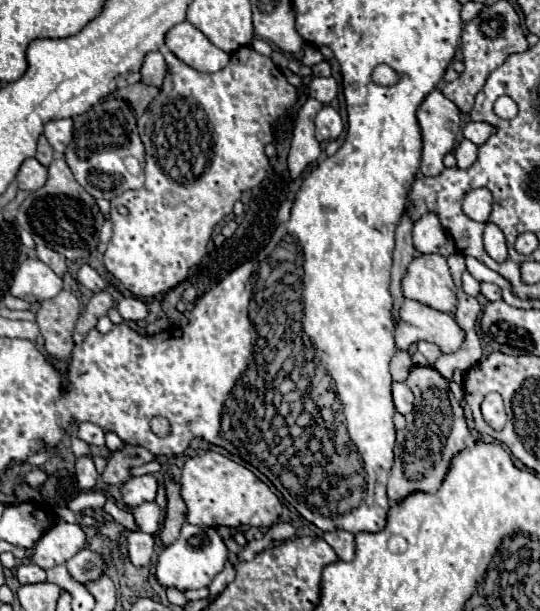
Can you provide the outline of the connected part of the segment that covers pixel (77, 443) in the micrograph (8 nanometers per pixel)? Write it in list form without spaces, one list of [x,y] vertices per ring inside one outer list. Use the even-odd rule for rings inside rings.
[[[71,422],[69,436],[71,436],[71,450],[73,450],[75,458],[89,456],[89,444],[87,444],[87,442],[83,442],[83,440],[77,436],[77,422]]]

